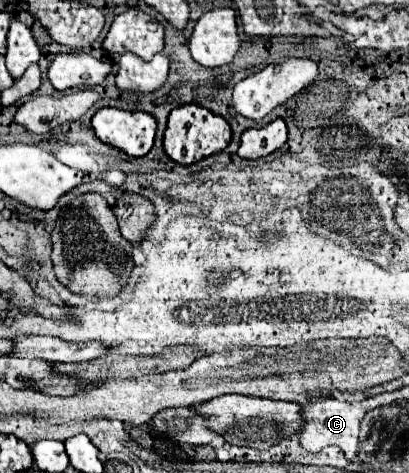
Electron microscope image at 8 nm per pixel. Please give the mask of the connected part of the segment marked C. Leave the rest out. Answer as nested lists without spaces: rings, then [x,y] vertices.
[[[381,393],[381,395],[369,397],[361,403],[347,403],[347,401],[339,401],[335,397],[327,397],[327,399],[315,399],[315,401],[311,401],[311,405],[303,405],[305,427],[299,433],[299,441],[301,441],[303,449],[317,453],[323,447],[337,445],[345,453],[345,457],[347,457],[347,453],[355,455],[357,443],[359,443],[359,423],[367,411],[373,411],[375,407],[381,407],[381,405],[389,405],[389,403],[385,403],[385,395],[387,393]]]

